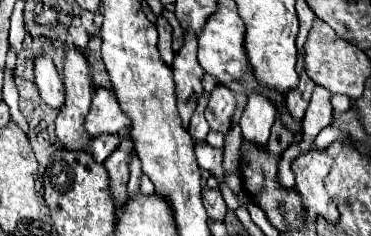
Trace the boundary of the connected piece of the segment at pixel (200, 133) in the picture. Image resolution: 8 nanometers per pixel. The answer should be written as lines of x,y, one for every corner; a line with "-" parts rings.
202,95
202,97
200,97
200,103
198,103
198,107
196,107
196,113
194,113
192,119
190,119
190,129
188,129
188,133
190,133
190,137
194,139
194,143
204,143
204,141
206,141
206,135
208,135
208,131
210,131
206,119
204,119
206,103
208,103
208,95

